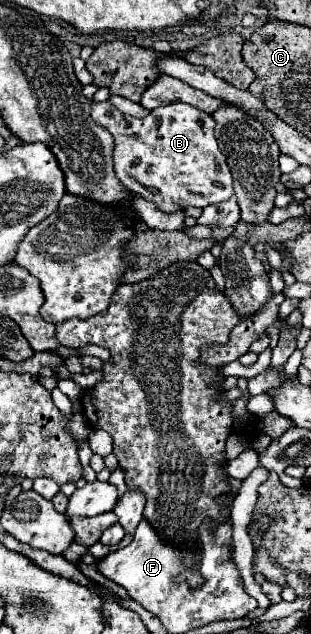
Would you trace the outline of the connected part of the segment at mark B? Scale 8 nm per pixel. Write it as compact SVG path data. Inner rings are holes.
M109 101L93 103L93 119L115 139L115 173L121 183L155 203L165 213L185 207L207 207L233 195L233 177L213 135L215 121L209 113L187 103L169 103L153 109L145 119L129 117Z

